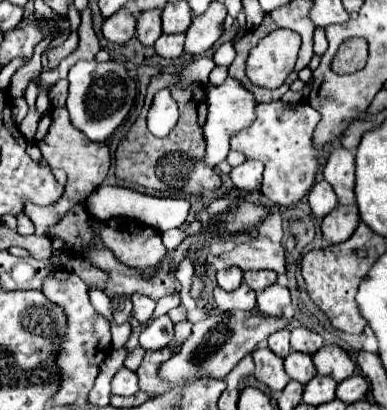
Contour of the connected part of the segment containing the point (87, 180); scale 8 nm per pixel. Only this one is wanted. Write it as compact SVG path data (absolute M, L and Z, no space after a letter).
M57 106L49 108L49 112L41 118L37 136L35 136L35 144L52 169L65 170L67 175L63 196L61 196L61 200L57 200L57 204L53 204L53 206L25 204L25 214L35 224L35 234L49 238L47 230L53 224L57 224L57 220L63 220L65 212L69 212L69 208L73 208L73 204L83 204L87 200L87 196L101 186L101 182L105 180L105 176L109 172L111 156L109 156L109 148L105 142L91 142L83 132L77 132L77 128L73 128L69 122L67 108L57 108Z

